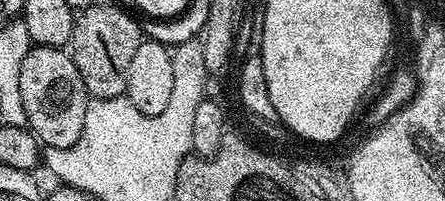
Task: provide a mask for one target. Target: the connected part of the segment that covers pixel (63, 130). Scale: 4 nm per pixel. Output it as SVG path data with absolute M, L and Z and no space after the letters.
M32 45L20 76L21 101L27 117L27 126L44 147L68 150L81 136L89 95L73 64L70 53L58 46Z

